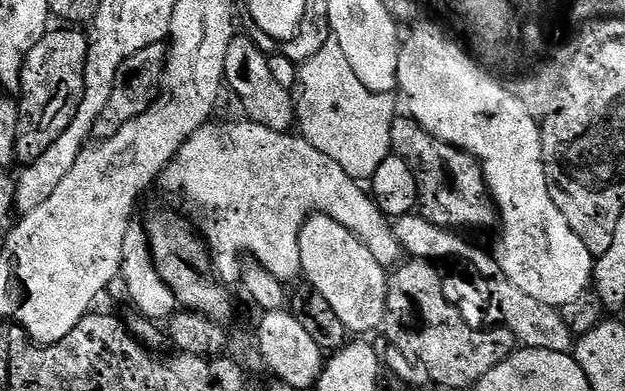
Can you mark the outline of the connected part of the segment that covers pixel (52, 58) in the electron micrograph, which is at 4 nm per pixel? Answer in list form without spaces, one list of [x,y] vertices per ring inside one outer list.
[[[78,28],[51,29],[38,41],[36,48],[28,52],[28,60],[24,60],[22,69],[22,89],[17,99],[20,112],[20,128],[16,132],[16,159],[25,164],[44,156],[54,141],[60,137],[60,132],[72,124],[72,116],[76,116],[76,108],[80,108],[80,100],[84,96],[84,68],[88,60],[90,38],[82,35]]]

